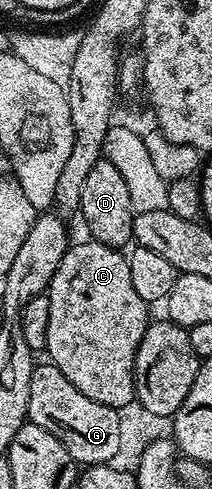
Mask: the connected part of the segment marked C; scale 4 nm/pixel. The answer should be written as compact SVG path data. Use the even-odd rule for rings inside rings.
M84 240L78 245L70 244L49 284L44 352L49 353L51 364L63 371L87 399L121 411L124 405L132 406L137 396L133 368L143 331L147 331L151 320L150 306L139 299L131 284L128 256L120 248Z

